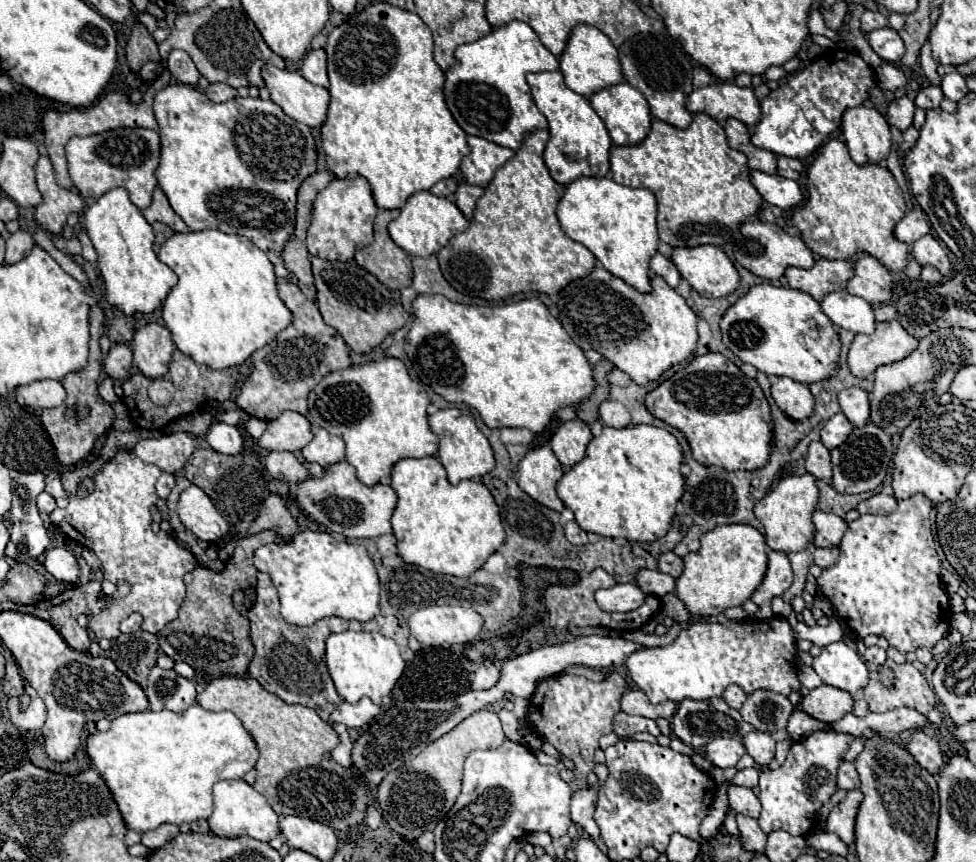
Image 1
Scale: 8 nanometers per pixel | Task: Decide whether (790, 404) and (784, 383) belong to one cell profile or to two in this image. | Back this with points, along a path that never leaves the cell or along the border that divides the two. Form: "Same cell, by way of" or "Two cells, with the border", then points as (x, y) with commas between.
Same cell, by way of (792, 393)

